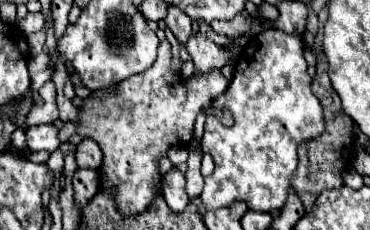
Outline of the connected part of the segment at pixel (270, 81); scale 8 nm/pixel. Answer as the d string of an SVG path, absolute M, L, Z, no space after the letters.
M267 29L253 37L247 47L243 47L233 81L227 91L219 95L213 105L217 109L229 107L233 113L235 125L223 127L215 115L207 115L205 133L203 133L203 153L209 153L215 161L213 175L205 177L205 189L201 201L205 209L229 207L233 201L247 201L249 209L269 213L281 209L287 201L287 189L291 185L291 175L297 167L297 147L299 143L313 139L323 133L323 107L311 91L311 77L307 73L307 61L303 57L303 41L295 35L283 35L283 31Z

